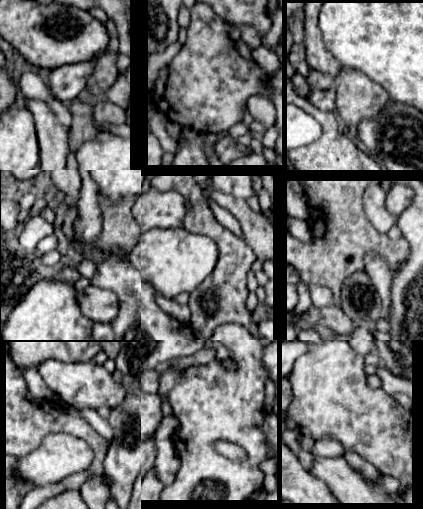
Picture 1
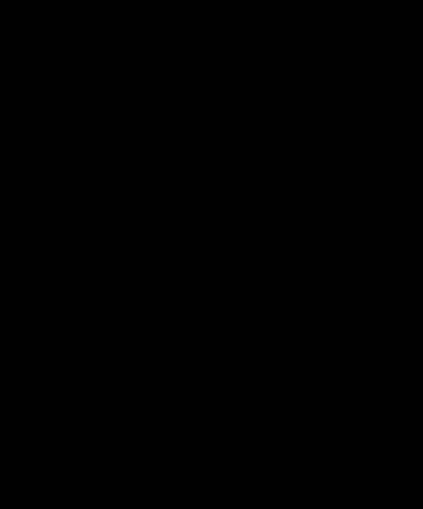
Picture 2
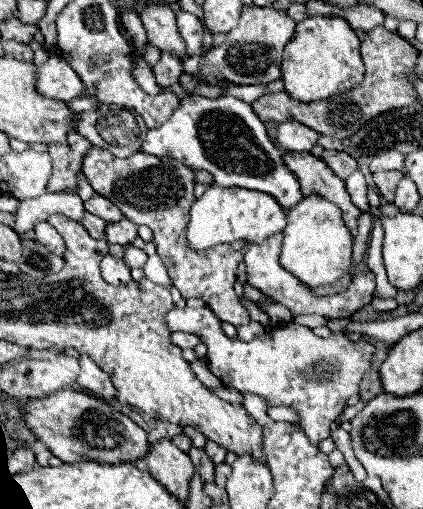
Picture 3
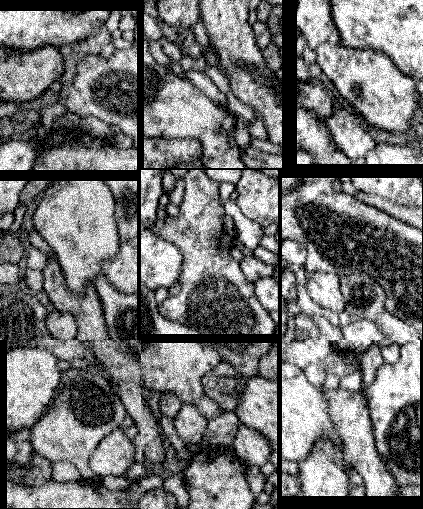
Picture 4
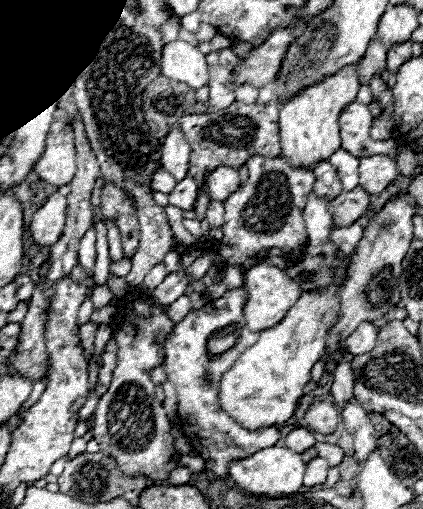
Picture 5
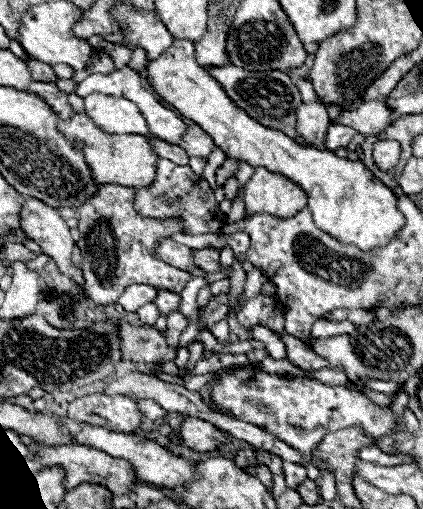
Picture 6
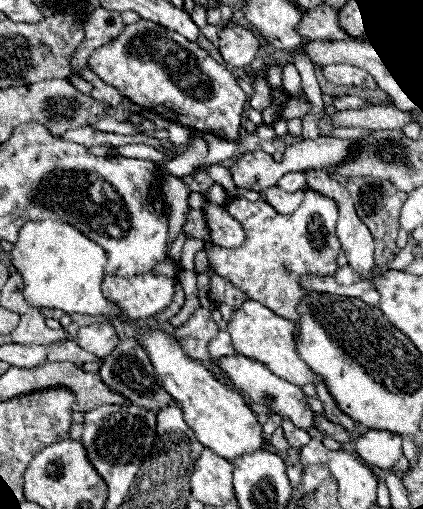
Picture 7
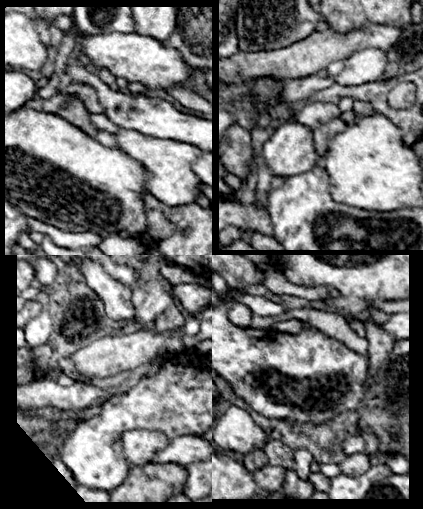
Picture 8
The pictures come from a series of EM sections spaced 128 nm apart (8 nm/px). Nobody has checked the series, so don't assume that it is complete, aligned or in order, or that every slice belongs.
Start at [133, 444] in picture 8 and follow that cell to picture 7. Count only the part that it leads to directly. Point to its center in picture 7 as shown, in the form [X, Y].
[338, 74]

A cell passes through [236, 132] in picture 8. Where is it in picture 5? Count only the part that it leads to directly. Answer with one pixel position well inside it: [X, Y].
[346, 207]

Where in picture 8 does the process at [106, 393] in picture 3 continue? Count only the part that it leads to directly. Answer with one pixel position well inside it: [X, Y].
[234, 430]

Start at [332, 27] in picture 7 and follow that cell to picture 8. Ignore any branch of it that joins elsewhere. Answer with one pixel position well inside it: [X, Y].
[203, 477]

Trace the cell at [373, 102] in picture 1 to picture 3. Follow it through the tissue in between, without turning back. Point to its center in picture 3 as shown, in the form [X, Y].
[171, 466]

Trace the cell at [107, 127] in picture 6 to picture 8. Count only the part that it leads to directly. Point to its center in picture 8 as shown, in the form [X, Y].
[152, 116]

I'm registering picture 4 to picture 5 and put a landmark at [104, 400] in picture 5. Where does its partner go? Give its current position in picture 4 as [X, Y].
[157, 66]

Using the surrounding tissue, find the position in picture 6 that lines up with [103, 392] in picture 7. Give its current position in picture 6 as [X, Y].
[296, 80]

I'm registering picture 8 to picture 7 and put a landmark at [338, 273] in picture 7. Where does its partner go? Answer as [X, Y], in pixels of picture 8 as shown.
[89, 247]

